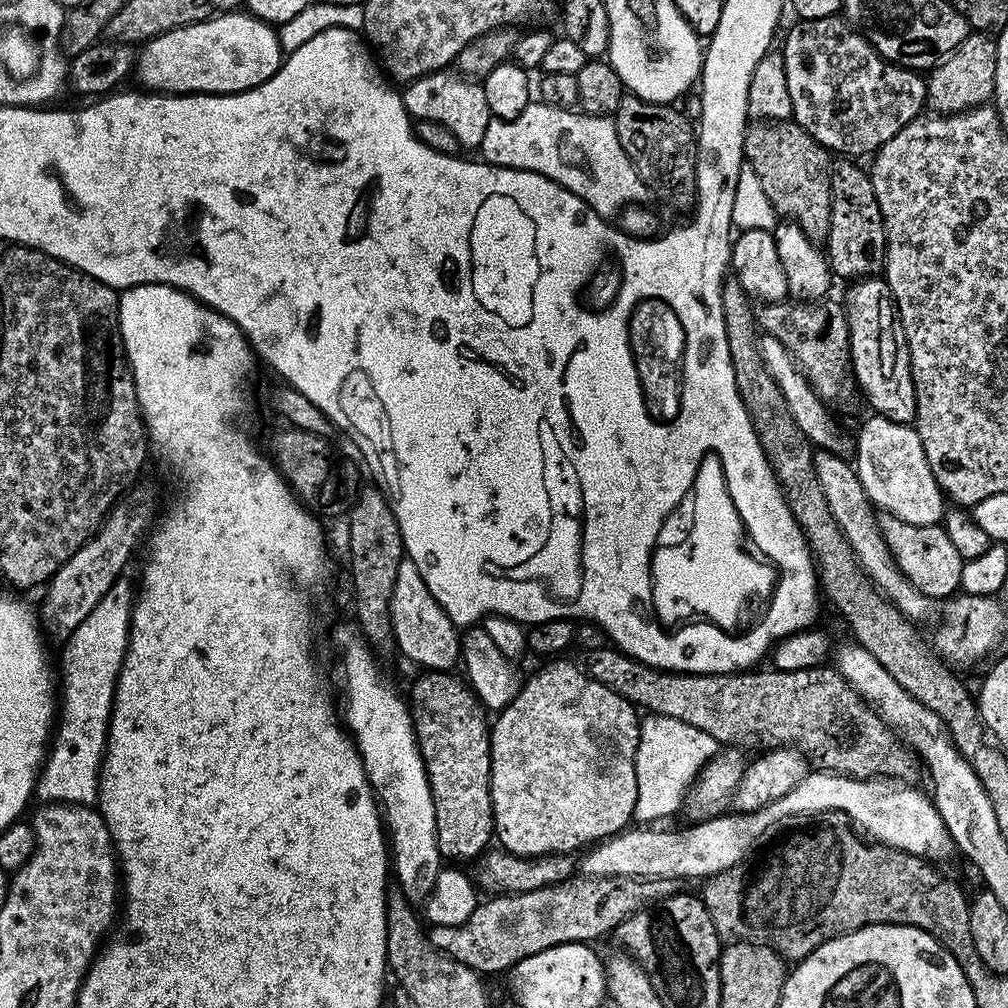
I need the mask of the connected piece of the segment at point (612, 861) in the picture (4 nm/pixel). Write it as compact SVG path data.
M809 771L790 794L782 794L778 802L766 806L757 812L738 812L727 814L709 815L702 824L694 824L690 828L684 828L681 832L655 832L652 826L636 826L631 830L616 833L607 840L591 847L584 855L584 861L579 861L580 868L585 877L594 876L638 876L642 880L674 880L683 881L683 876L700 876L699 878L711 878L719 872L728 872L732 867L767 834L768 828L783 822L787 816L800 816L799 818L811 818L819 812L841 812L846 814L853 825L865 828L873 841L889 844L892 848L900 848L903 852L909 852L915 856L928 857L935 860L938 856L953 855L954 845L938 810L933 806L931 799L924 796L914 788L907 788L907 783L895 778L873 778L870 780L855 780L853 776L840 776L837 772Z

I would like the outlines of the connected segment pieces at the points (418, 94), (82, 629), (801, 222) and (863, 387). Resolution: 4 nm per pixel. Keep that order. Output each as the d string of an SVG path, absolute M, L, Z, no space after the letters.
M441 70L411 81L405 88L408 89L403 89L402 95L404 109L408 111L409 117L417 121L438 122L454 133L461 149L479 149L482 137L486 134L486 126L490 126L494 118L486 102L483 83L462 76L455 70Z
M121 578L106 590L102 602L68 637L64 648L64 665L58 668L58 723L50 737L35 795L46 804L97 803L100 795L100 764L108 744L108 723L112 717L112 699L116 679L128 649L128 632L132 628L134 584Z
M791 119L756 122L749 127L744 139L744 158L762 181L762 190L766 190L770 206L776 208L777 217L797 224L812 240L827 241L832 214L832 174L828 149L822 147L814 137L806 134L806 130L802 130L802 126L798 126Z
M869 278L866 280L857 280L849 288L852 289L849 290L848 297L843 297L842 303L844 306L844 313L846 314L846 318L848 319L848 333L850 334L850 352L852 354L852 358L850 361L850 372L851 375L854 377L855 387L858 389L858 392L860 387L860 392L862 395L864 395L865 402L868 403L870 407L872 407L871 411L875 413L875 415L881 416L882 418L890 418L890 422L898 422L899 424L912 424L913 421L915 421L916 419L916 395L914 394L914 378L912 377L912 367L910 366L910 350L908 349L908 343L906 342L906 334L904 333L904 327L902 326L902 322L900 321L900 312L898 311L898 309L896 309L896 299L894 298L894 294L890 290L888 281L883 278Z

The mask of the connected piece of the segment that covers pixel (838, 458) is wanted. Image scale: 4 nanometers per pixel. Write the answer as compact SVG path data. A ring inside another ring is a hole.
M813 451L814 470L818 474L818 482L822 486L822 494L826 494L826 502L830 506L830 514L834 514L834 522L842 530L846 542L850 542L850 550L858 562L860 569L872 580L872 584L885 596L889 603L903 614L909 621L928 620L935 614L933 597L924 596L898 570L889 554L884 536L880 533L880 525L874 506L869 502L866 490L862 490L862 482L858 478L855 467L844 461L843 455L833 452Z

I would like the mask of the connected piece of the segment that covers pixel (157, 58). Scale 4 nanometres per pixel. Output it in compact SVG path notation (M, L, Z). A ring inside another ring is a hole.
M233 10L147 41L135 57L134 79L141 89L161 94L231 94L266 82L281 63L277 29L247 11Z

